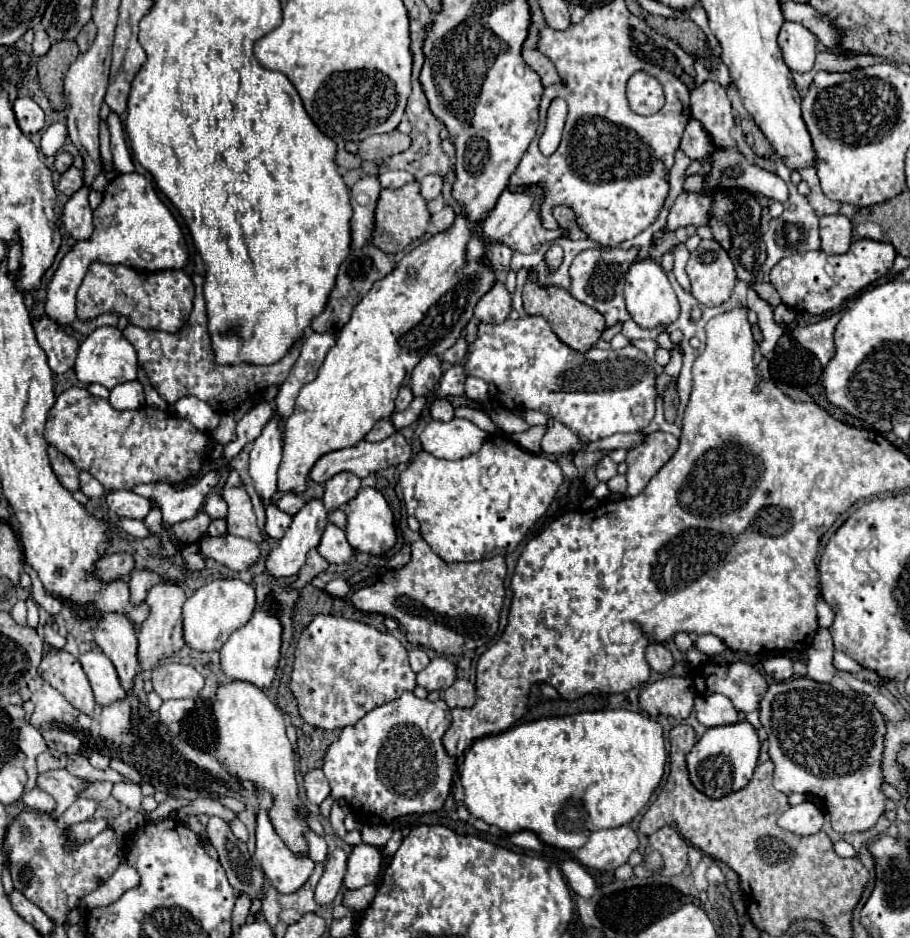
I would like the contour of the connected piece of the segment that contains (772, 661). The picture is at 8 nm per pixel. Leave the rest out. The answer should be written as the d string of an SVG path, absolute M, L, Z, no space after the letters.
M771 656L763 664L763 670L775 682L785 682L785 680L789 680L793 676L793 662L787 656Z

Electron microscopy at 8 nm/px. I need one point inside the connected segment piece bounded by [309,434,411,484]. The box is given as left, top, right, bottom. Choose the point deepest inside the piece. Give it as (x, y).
(364, 458)

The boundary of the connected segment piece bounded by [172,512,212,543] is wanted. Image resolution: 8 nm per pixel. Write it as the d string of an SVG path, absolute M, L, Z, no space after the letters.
M200 512L195 518L185 520L172 526L176 537L184 543L194 543L205 533L211 523L211 518Z

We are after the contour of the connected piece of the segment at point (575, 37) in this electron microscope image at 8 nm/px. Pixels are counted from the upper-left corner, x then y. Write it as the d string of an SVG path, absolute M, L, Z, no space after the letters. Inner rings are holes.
M603 6L603 8L591 10L583 18L583 22L573 24L571 30L557 32L557 30L545 28L539 32L537 48L553 60L559 76L567 82L565 86L553 84L553 86L545 88L539 116L541 116L541 120L545 120L547 108L553 98L563 98L569 106L569 114L567 114L563 140L561 140L559 148L551 156L543 156L539 152L537 142L543 134L543 124L539 124L535 138L531 140L525 156L521 158L515 174L509 180L511 186L515 186L515 182L547 182L547 202L543 202L543 226L547 226L551 230L559 228L557 220L553 218L553 208L569 206L575 212L575 222L587 234L587 238L597 242L603 248L607 248L607 246L615 248L621 242L635 238L639 232L643 232L647 226L651 226L655 222L655 218L659 216L659 210L663 208L663 204L669 196L667 176L673 166L673 156L679 148L681 134L691 118L687 86L677 76L673 76L671 72L661 68L659 64L653 64L635 52L635 44L629 36L629 26L641 26L641 24L643 24L643 20L639 20L633 14L607 14L605 6ZM637 70L657 78L663 86L665 106L653 116L639 116L627 104L625 84L631 78L631 74L635 74Z

